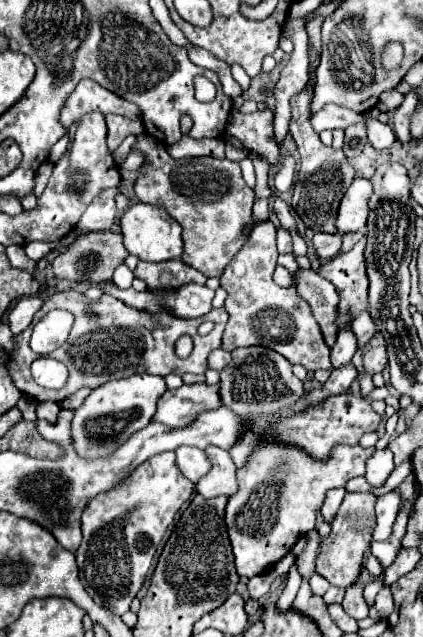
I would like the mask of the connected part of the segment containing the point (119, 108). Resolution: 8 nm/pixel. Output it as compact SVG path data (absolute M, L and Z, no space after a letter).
M83 78L77 88L71 92L71 96L65 100L63 108L61 108L61 116L59 122L63 128L69 128L79 116L87 114L87 112L113 112L113 114L121 114L125 118L139 118L139 108L123 98L119 98L117 94L105 90L103 86L99 86L97 82Z

